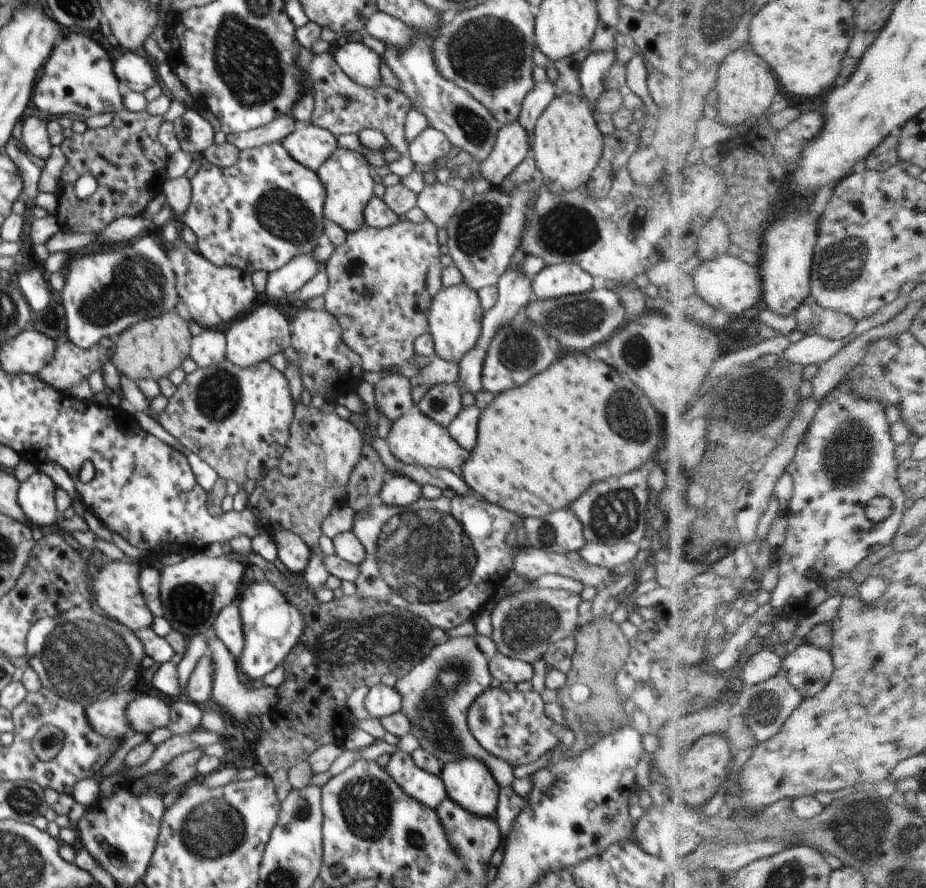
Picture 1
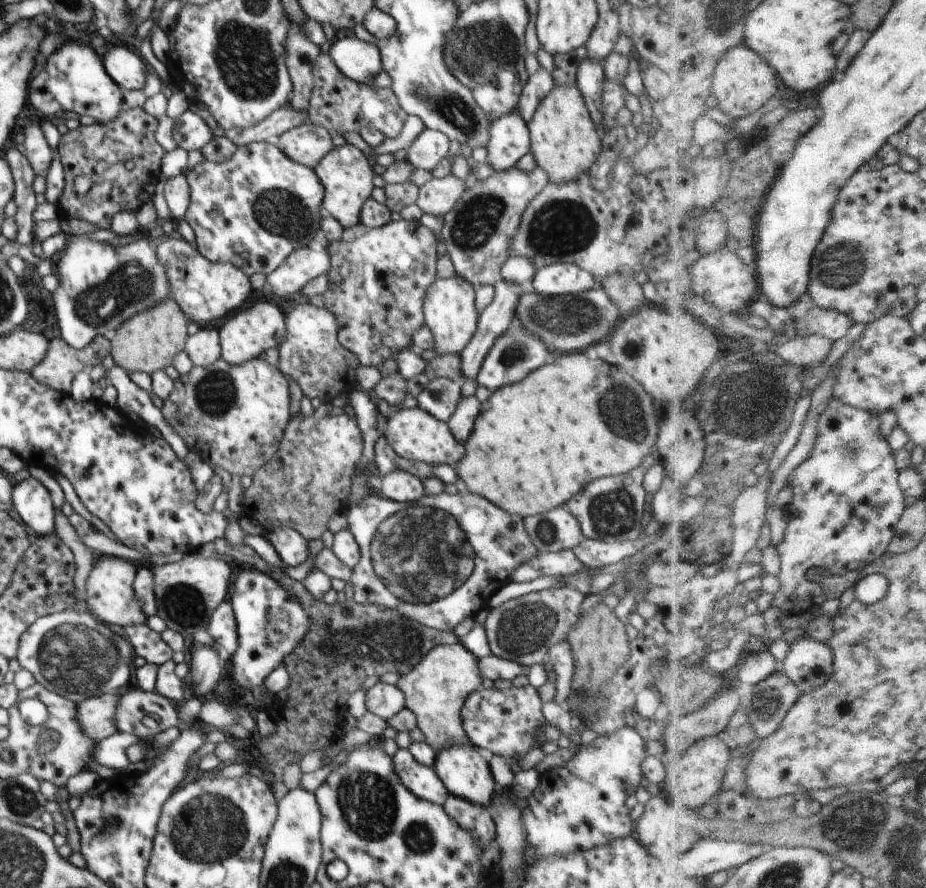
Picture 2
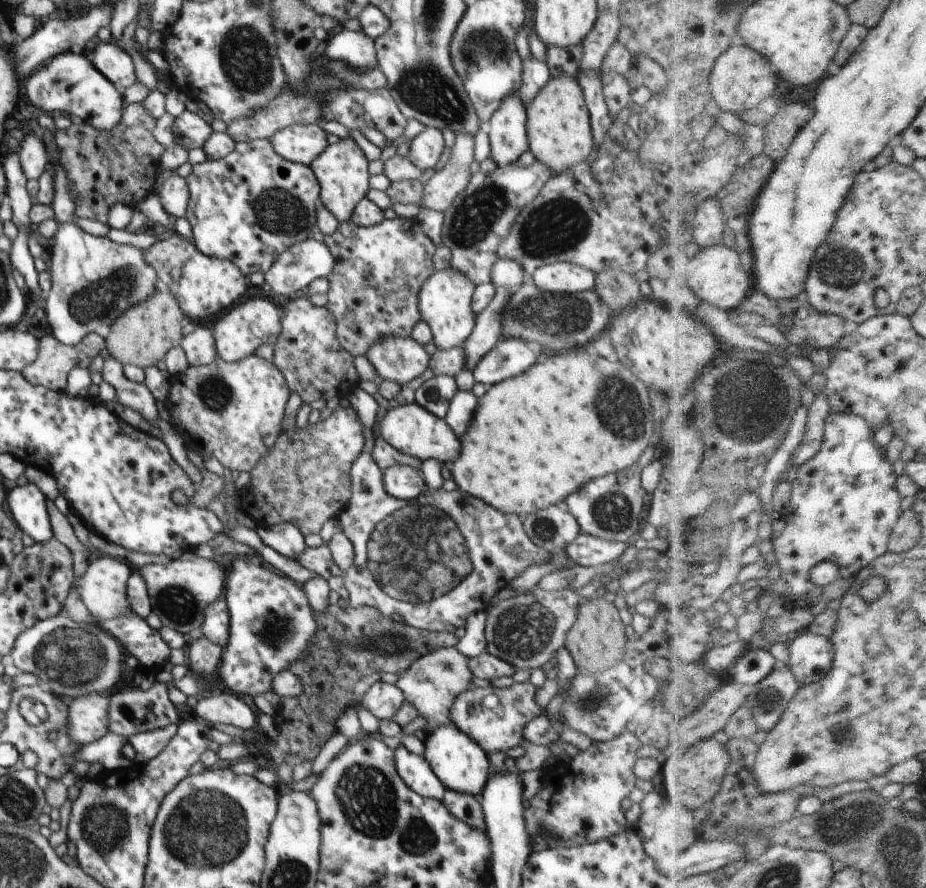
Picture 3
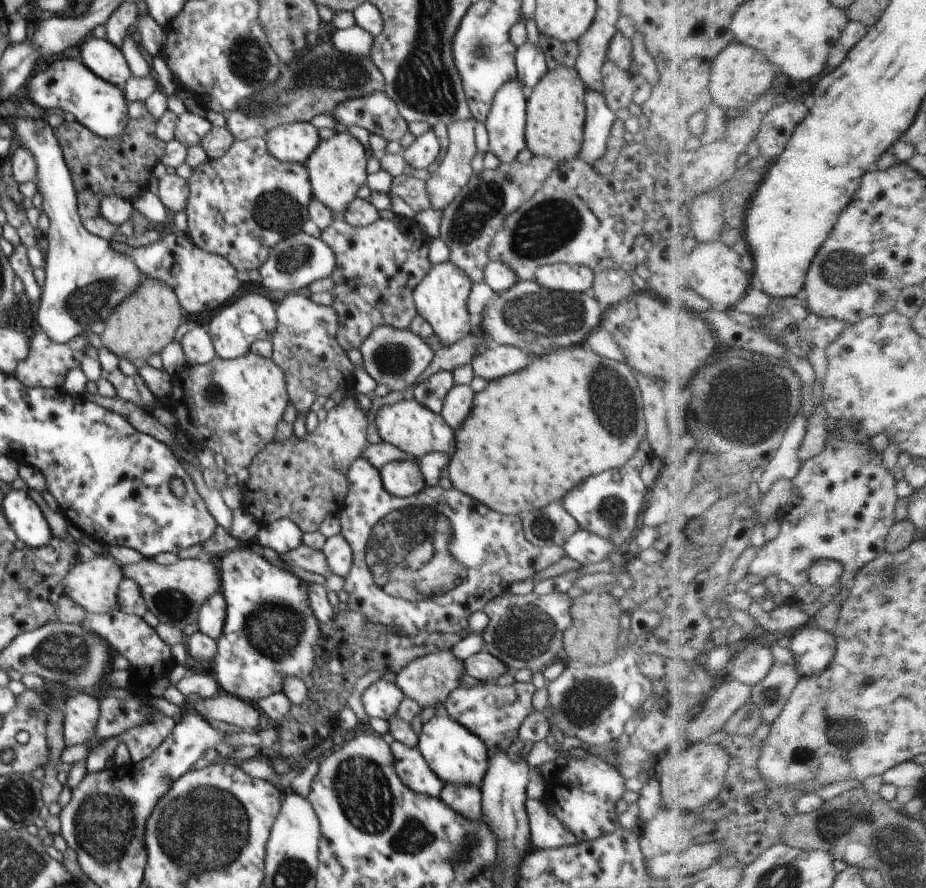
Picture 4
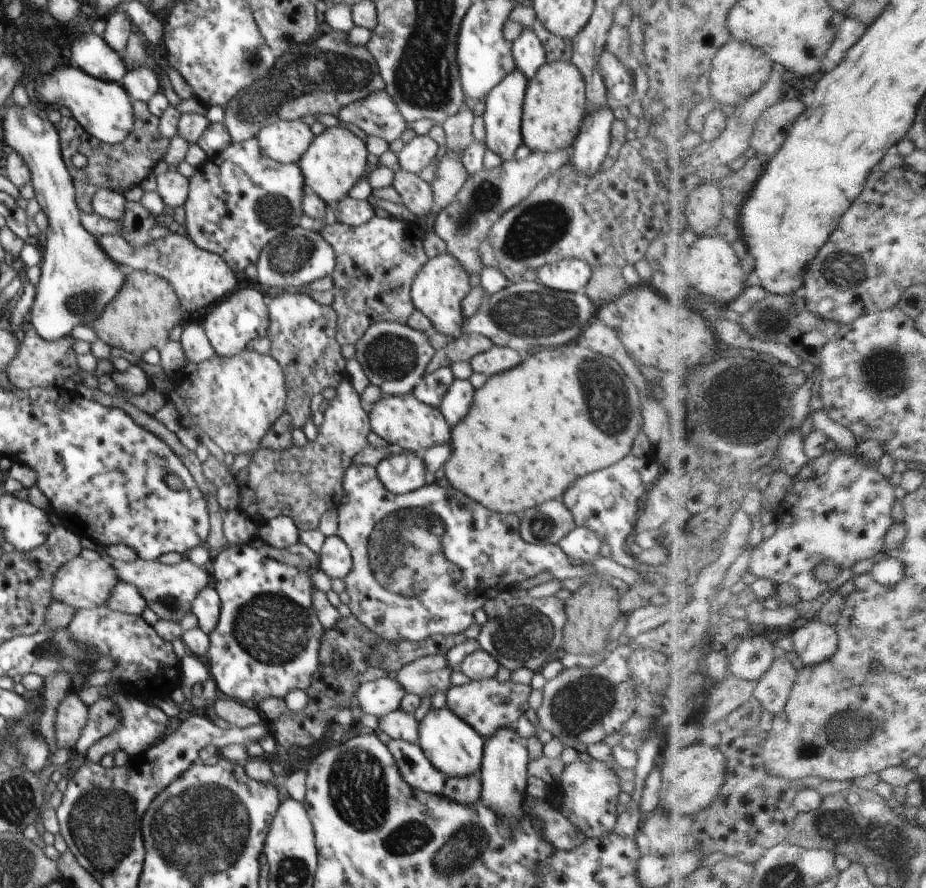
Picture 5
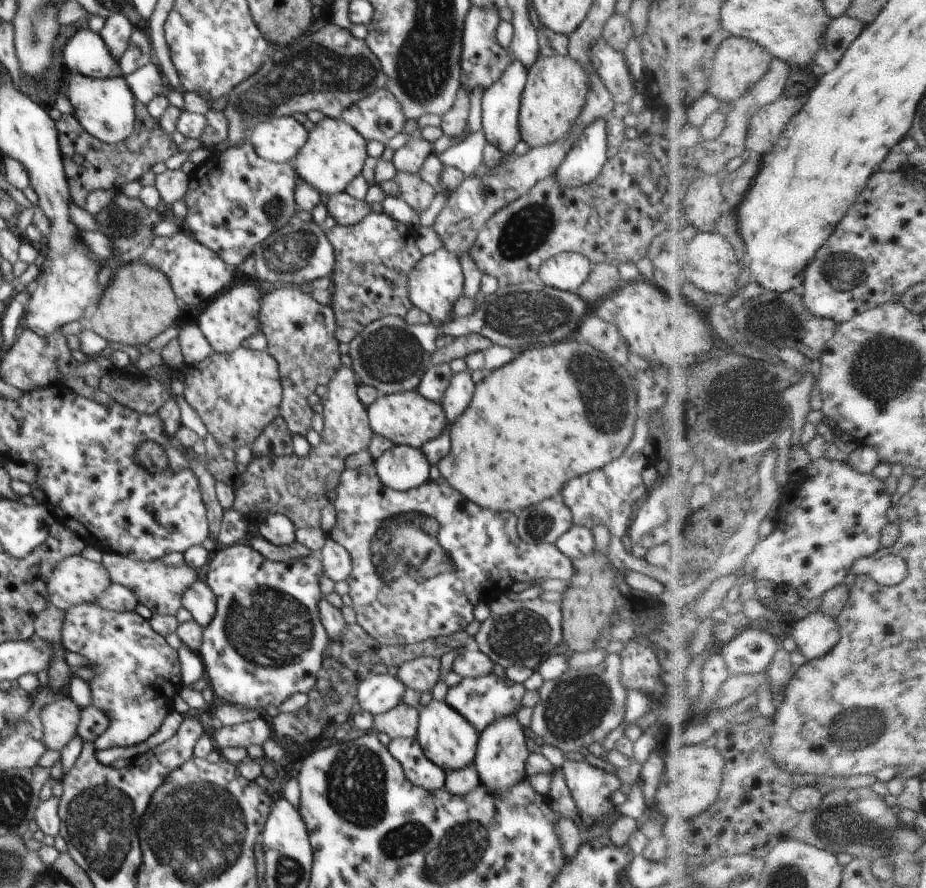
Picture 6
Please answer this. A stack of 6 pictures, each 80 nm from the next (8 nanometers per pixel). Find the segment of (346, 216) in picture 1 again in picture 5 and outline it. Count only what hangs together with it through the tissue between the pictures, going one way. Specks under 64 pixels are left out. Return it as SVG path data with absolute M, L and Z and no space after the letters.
M326 127L323 134L315 136L313 143L306 149L298 164L302 169L306 186L310 187L325 203L334 206L348 196L350 189L358 180L366 176L366 160L368 160L366 156L368 153L367 144L345 127Z

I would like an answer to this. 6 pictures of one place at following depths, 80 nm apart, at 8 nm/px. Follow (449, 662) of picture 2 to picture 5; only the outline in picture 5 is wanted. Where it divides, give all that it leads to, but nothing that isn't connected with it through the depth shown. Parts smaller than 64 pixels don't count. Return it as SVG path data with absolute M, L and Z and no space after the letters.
M426 655L406 663L396 676L406 693L420 698L431 698L436 692L448 692L452 687L450 674L453 670L445 655Z

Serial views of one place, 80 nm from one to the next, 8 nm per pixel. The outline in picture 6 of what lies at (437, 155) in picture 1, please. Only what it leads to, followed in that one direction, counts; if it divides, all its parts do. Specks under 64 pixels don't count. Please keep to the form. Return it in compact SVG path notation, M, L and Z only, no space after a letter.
M417 133L416 138L410 139L402 148L393 151L392 163L397 171L417 173L432 152L432 143Z

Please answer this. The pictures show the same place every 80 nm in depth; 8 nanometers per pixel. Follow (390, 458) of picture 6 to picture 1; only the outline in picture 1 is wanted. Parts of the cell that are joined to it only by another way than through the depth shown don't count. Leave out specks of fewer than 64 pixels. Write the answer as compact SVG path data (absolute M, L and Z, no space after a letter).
M397 474L386 478L378 501L388 505L397 505L406 507L413 504L423 497L422 488L415 481L412 481L405 475Z

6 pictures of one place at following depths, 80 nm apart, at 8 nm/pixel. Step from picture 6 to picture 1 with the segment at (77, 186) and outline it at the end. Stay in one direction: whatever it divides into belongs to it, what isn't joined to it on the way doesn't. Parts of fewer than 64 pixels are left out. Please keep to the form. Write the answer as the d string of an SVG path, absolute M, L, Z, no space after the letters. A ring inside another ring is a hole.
M124 109L122 112L116 113L113 123L105 128L96 128L95 130L87 128L82 134L68 132L65 140L59 145L62 153L66 156L66 166L62 168L62 174L60 174L62 187L57 198L58 207L54 216L64 231L102 233L108 224L120 216L141 214L148 203L157 194L162 193L163 184L166 182L166 164L168 164L169 156L166 148L158 139L160 126L164 122L162 116L150 115L147 111L129 112ZM82 175L93 176L98 183L96 192L84 200L80 200L74 191L74 185Z

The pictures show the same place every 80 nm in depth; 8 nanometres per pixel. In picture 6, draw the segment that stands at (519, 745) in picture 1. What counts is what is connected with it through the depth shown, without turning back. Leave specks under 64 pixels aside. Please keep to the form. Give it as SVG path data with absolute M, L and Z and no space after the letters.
M492 672L478 678L464 677L458 685L448 687L445 701L481 733L495 720L515 715L523 707L522 696L526 689L522 683L499 678Z

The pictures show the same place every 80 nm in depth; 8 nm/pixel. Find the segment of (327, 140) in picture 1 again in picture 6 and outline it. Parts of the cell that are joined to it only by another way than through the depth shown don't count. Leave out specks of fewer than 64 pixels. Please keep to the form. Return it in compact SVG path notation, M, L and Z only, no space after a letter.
M285 114L251 126L249 139L258 156L269 161L287 162L299 154L308 135L303 124Z

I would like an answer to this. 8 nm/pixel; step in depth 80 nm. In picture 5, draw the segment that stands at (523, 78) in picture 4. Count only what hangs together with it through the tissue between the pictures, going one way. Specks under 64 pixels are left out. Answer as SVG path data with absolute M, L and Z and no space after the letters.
M524 26L521 35L512 44L516 69L521 70L529 81L548 62L545 59L544 47L532 28Z

